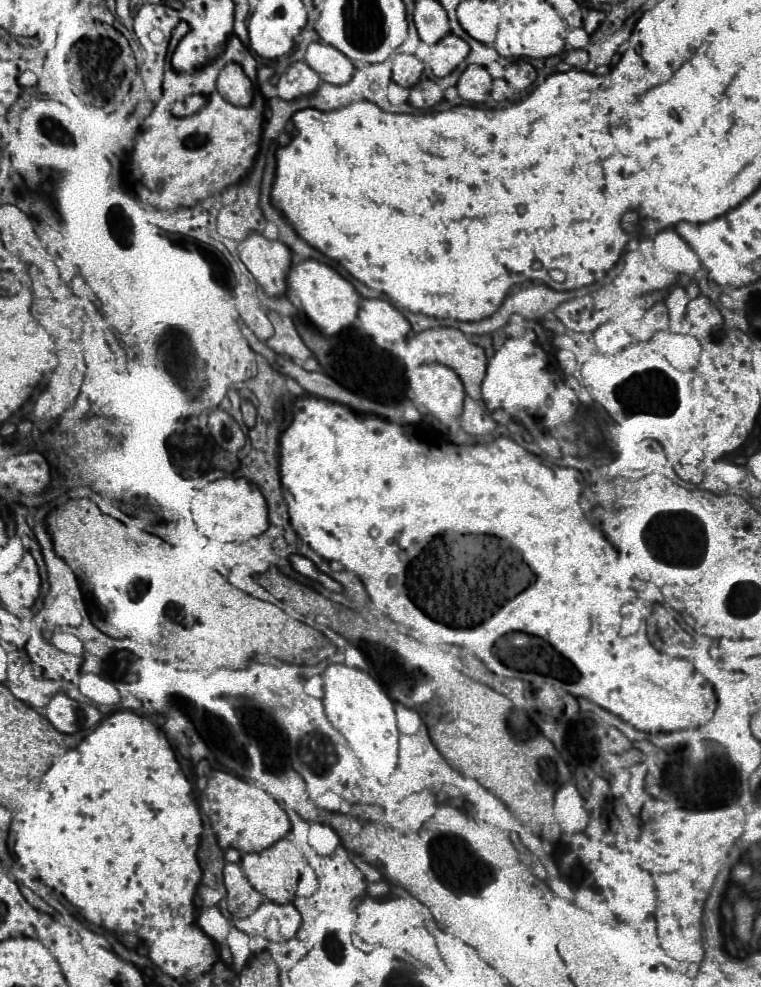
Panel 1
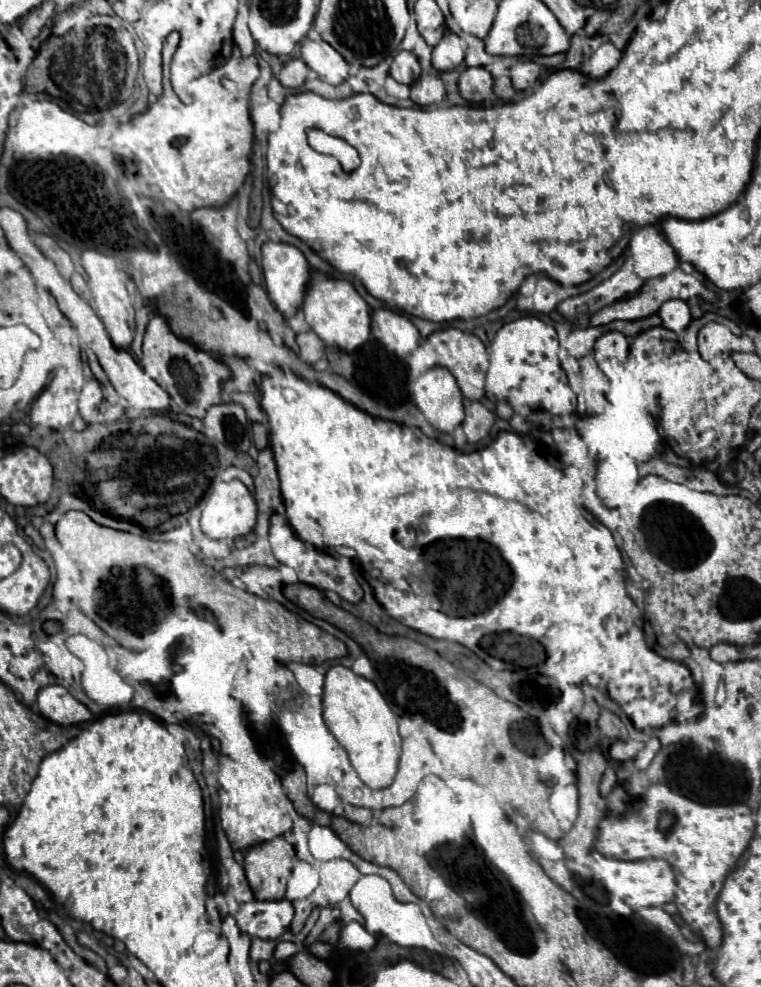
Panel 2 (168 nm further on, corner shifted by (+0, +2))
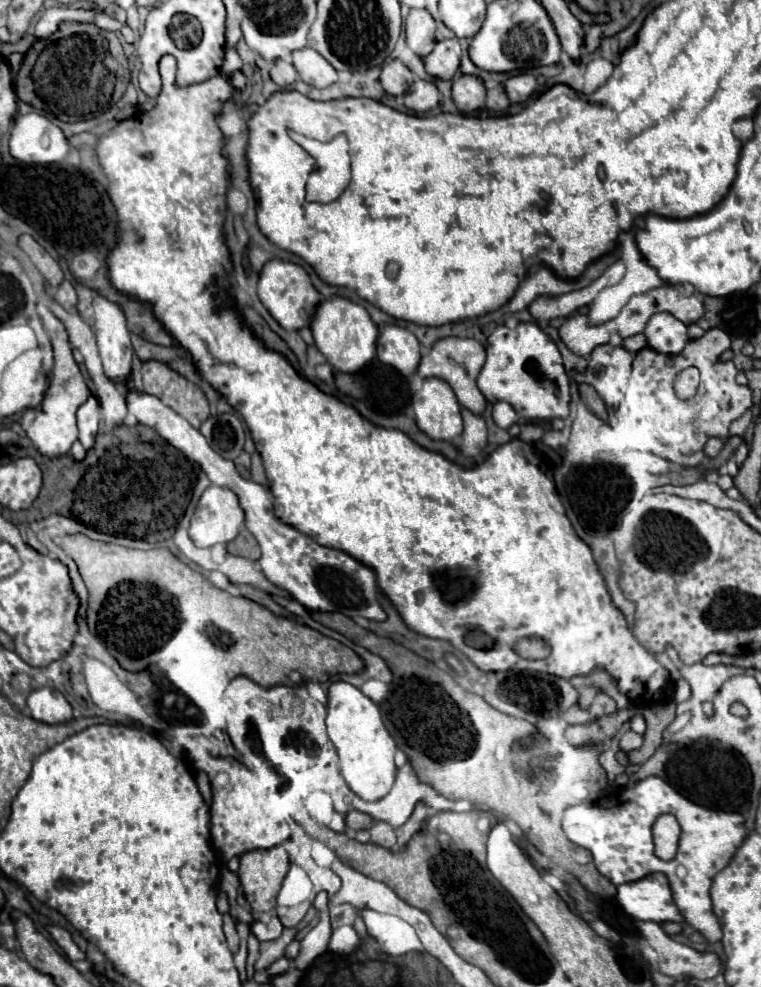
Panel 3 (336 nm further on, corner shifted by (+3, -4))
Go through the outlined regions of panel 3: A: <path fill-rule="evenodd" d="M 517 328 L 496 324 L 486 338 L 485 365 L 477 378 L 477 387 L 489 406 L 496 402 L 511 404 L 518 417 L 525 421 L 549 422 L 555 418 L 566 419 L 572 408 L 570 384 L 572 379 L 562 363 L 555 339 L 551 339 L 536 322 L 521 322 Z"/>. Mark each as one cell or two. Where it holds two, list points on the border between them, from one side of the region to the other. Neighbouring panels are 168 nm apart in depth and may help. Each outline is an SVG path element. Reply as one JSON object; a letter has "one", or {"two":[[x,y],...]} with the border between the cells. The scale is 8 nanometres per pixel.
{"A":"one"}

